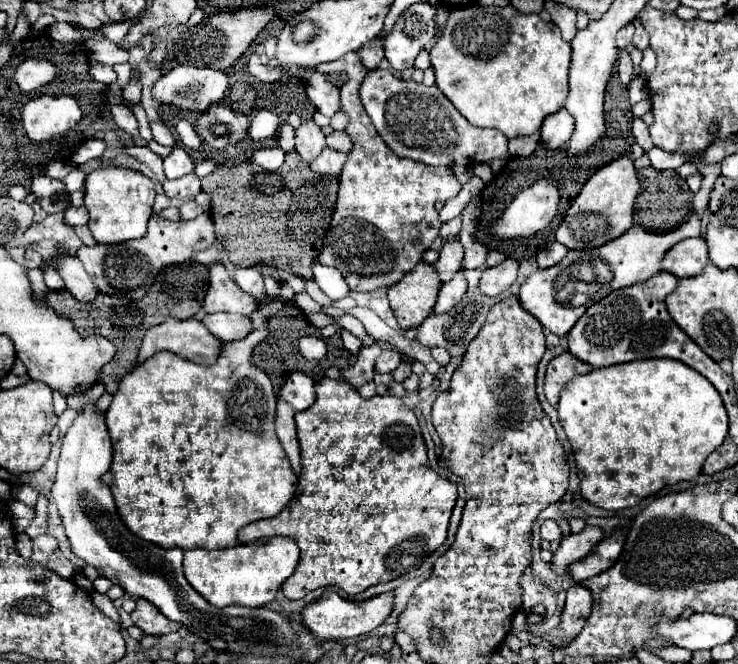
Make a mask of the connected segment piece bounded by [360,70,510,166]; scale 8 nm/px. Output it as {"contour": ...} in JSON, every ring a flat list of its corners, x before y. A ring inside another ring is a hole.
{"contour":[[372,70,366,76,364,84,360,86,360,100,368,116,372,118,376,130,382,134,384,142,400,158,412,158,428,166,474,166,474,164,492,164,498,158,502,160,510,158,508,138,500,130,472,126,436,86,428,88,414,80,398,80,388,70]]}

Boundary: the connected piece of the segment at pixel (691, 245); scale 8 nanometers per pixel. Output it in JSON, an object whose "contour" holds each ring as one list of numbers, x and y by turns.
{"contour":[[686,238,678,242,664,256,662,270,676,274,676,278,692,278,704,272,708,264,708,246,704,238]]}

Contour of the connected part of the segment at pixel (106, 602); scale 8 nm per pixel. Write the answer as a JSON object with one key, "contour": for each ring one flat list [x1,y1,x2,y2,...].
{"contour":[[92,592,92,600,94,600,94,604,104,612,104,614,108,614,112,620,116,620,118,624,122,622,120,620,120,616,116,614,116,608,114,608,114,604,110,602,110,598,106,596,106,594,100,594,100,592]]}

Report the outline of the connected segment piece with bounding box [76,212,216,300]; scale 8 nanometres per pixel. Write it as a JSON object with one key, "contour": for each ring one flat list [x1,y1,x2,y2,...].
{"contour":[[208,212,190,222,172,222,154,214,148,220,148,232,144,238,126,240,124,244,96,244,92,248,82,246,76,256,80,258,86,272,92,276,92,282,102,294,140,300,140,296,148,294,148,288,162,268,166,268,168,264,182,264,190,260,192,254,210,248,214,240,214,224]]}

